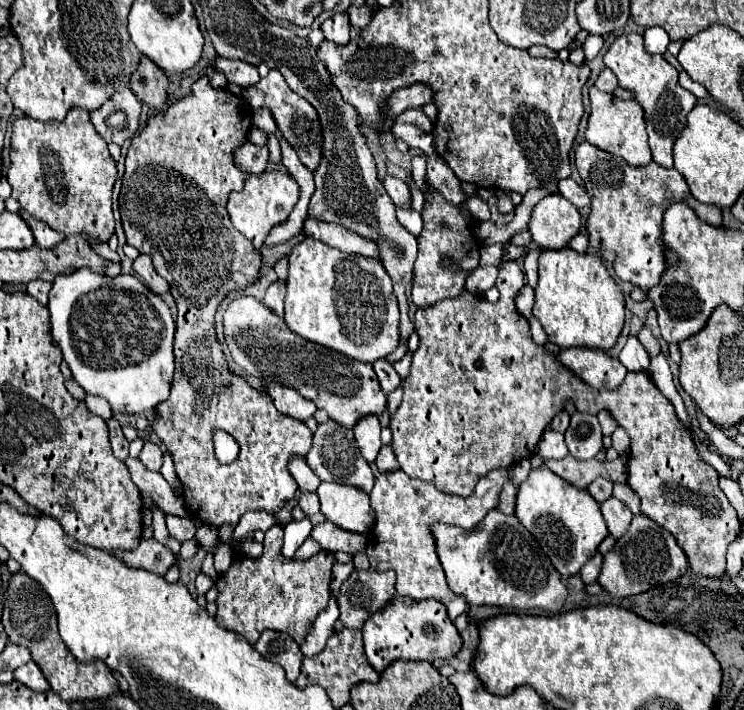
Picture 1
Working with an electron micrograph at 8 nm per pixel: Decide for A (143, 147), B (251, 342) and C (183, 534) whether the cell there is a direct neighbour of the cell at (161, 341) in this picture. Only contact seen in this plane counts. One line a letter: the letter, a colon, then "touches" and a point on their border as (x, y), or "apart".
A: touches (174, 366)
B: apart
C: apart

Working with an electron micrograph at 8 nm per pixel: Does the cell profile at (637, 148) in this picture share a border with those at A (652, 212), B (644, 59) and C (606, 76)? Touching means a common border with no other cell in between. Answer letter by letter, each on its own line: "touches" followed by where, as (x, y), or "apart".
A: touches (616, 155)
B: touches (646, 127)
C: touches (602, 90)

